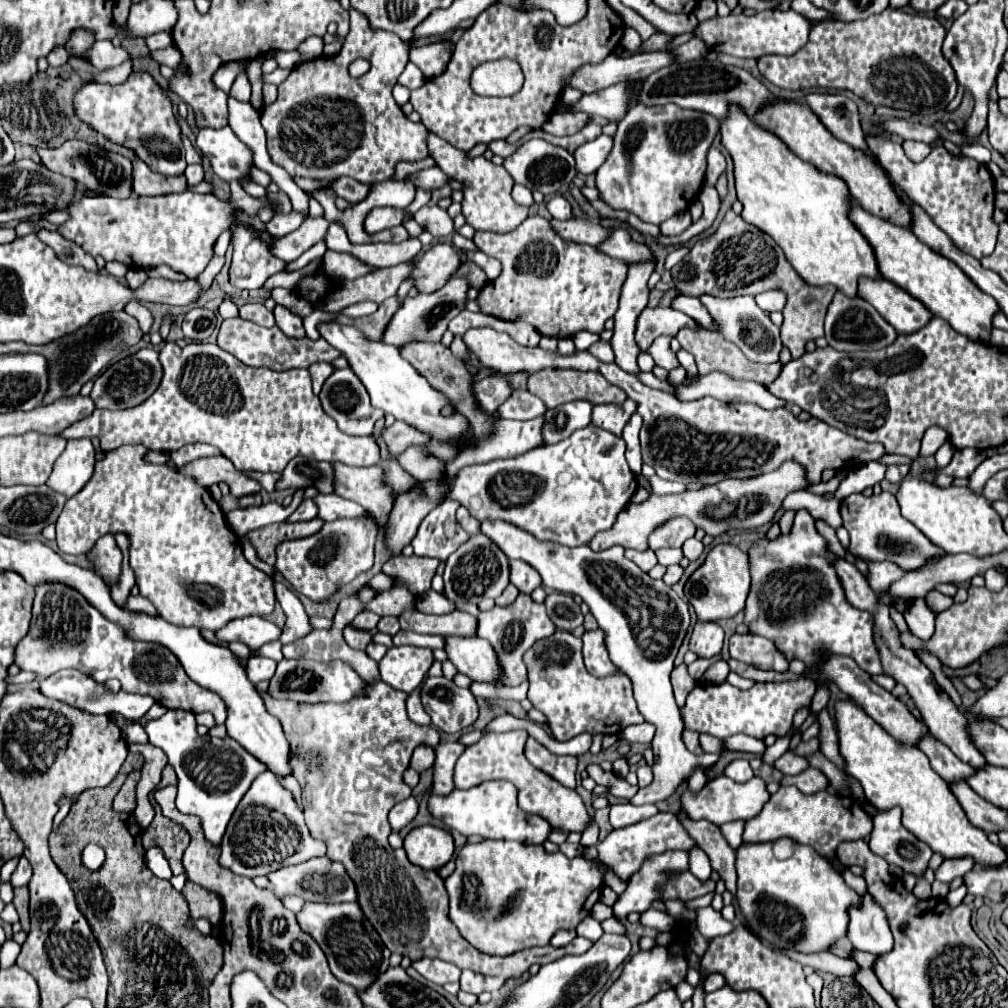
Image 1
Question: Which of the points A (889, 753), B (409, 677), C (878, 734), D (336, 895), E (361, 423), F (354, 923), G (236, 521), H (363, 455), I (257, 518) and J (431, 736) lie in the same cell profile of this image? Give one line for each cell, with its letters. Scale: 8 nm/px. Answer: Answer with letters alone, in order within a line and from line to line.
A C
B
D
E
F
G I
H
J

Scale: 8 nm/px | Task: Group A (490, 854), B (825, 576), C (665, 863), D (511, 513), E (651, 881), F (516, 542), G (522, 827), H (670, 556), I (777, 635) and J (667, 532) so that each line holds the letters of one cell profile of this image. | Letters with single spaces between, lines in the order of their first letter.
A
B I
C E
D
F
G
H
J

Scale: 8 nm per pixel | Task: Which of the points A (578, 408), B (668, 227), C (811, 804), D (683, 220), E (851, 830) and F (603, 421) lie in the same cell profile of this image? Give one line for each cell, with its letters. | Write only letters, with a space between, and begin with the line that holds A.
A
B D
C E
F

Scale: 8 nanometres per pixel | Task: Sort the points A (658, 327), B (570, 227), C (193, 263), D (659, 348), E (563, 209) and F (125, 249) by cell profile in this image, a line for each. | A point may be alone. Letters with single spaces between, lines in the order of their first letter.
A
B
C F
D
E

